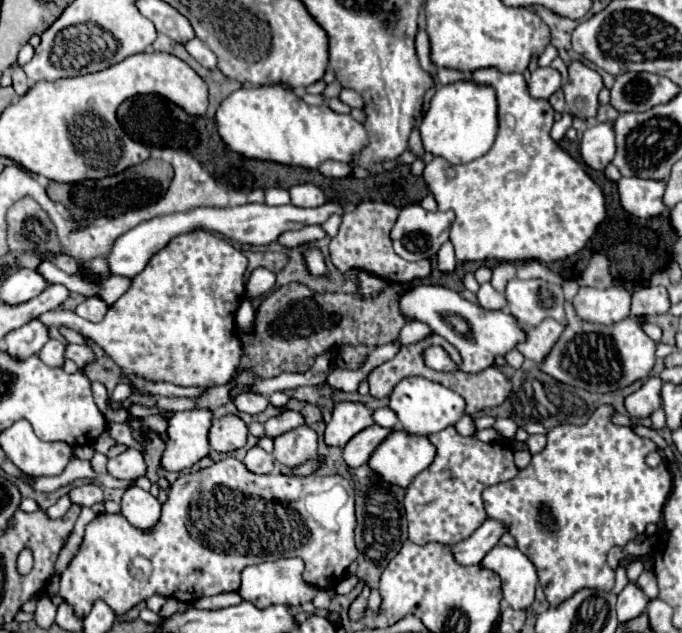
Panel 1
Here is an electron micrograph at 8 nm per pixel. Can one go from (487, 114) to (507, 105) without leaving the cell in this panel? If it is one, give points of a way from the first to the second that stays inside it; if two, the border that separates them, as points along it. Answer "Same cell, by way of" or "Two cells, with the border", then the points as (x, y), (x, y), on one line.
Two cells, with the border (433, 157), (441, 156), (448, 160), (449, 165), (465, 164), (481, 158), (494, 145), (499, 130), (496, 91), (489, 83), (477, 83), (470, 77)

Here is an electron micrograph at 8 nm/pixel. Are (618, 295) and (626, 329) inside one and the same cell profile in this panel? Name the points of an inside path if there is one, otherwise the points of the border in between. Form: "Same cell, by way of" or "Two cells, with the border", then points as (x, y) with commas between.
Two cells, with the border (572, 302), (577, 315), (582, 320), (588, 322), (610, 325), (630, 316)

